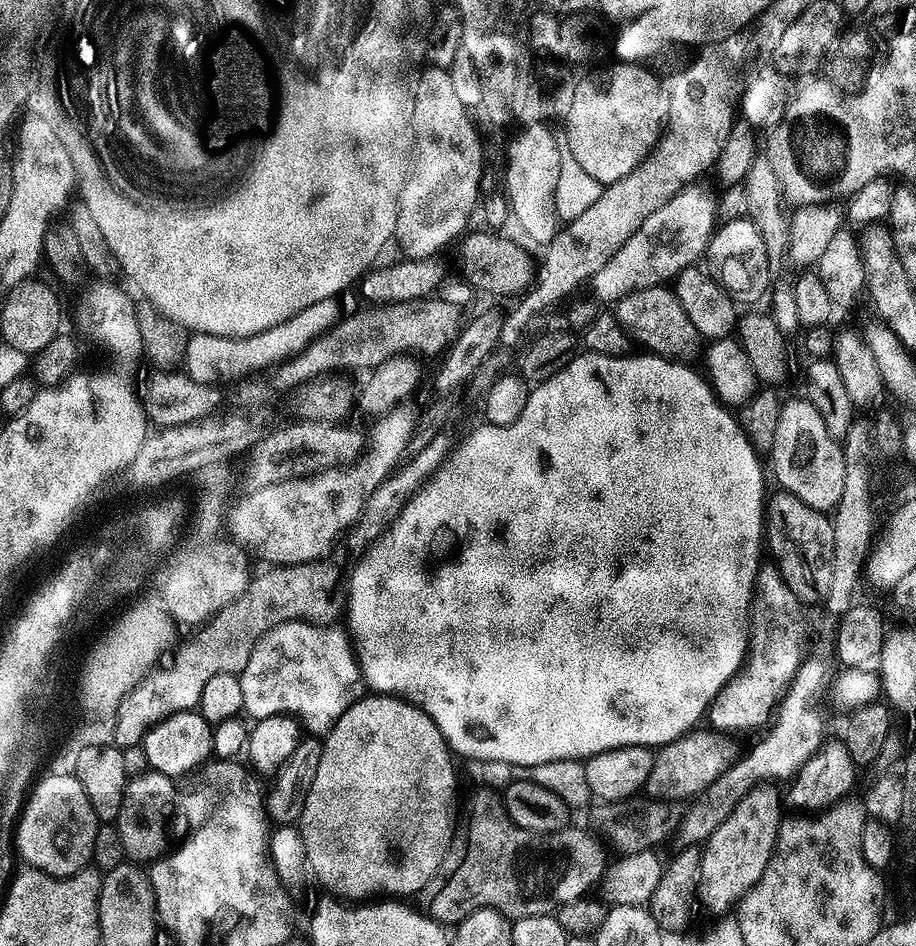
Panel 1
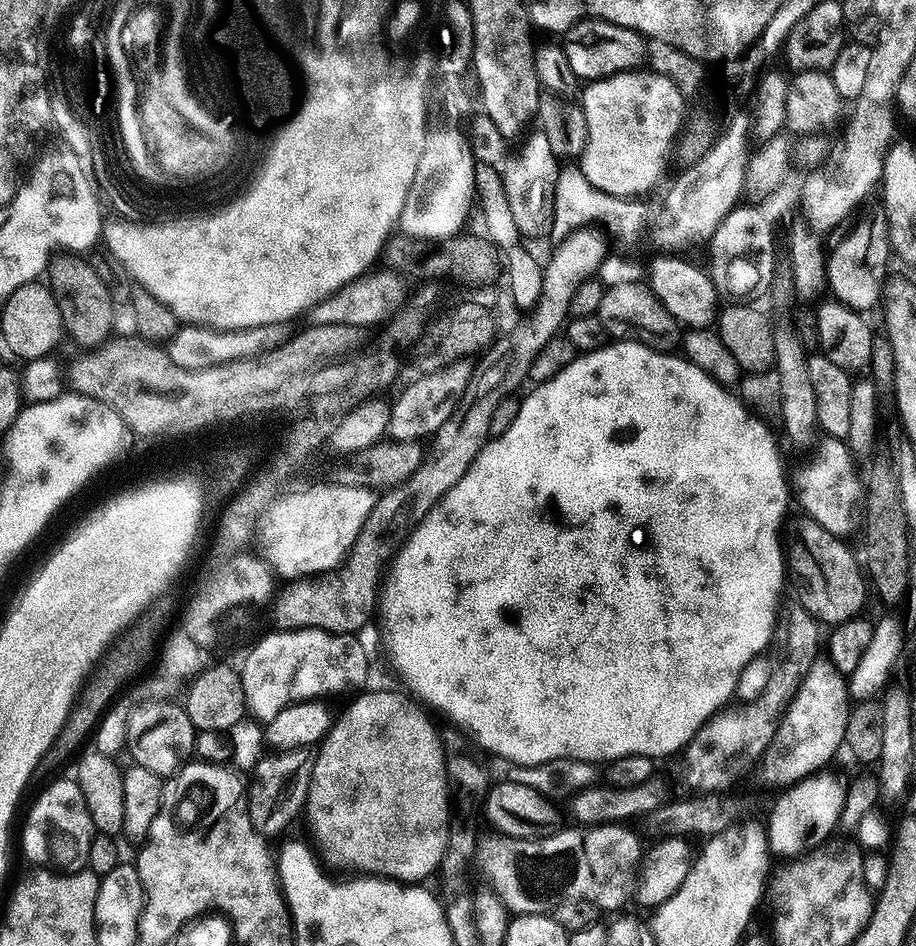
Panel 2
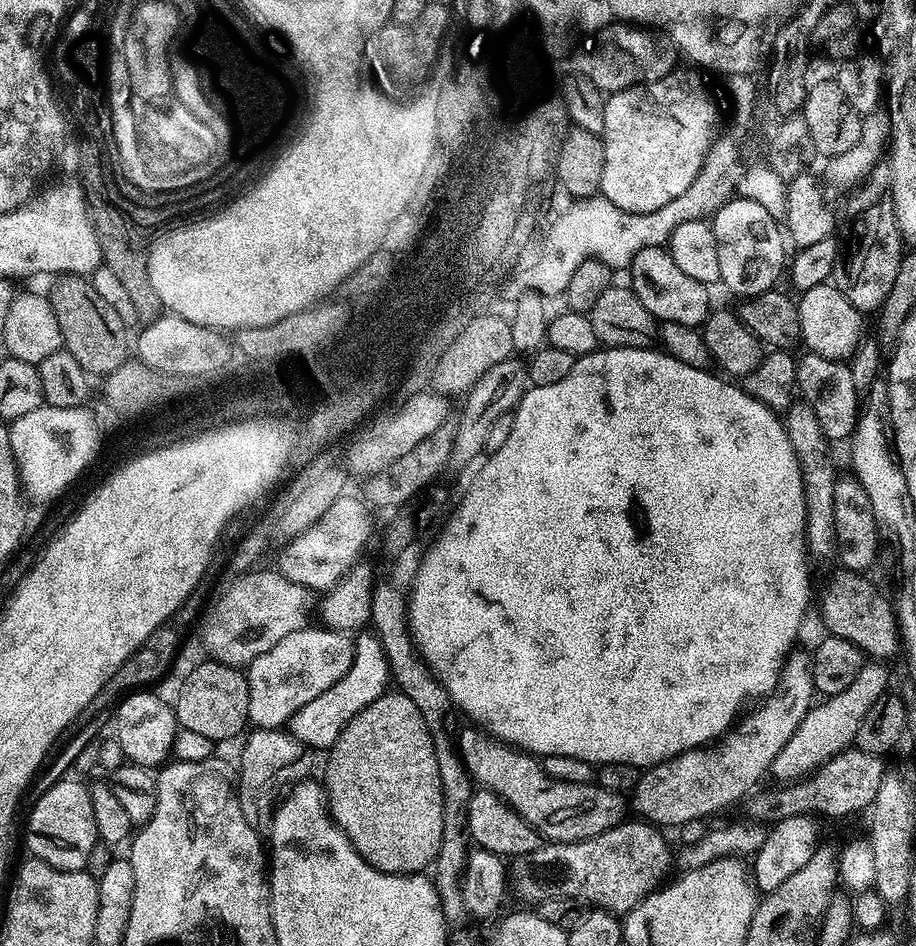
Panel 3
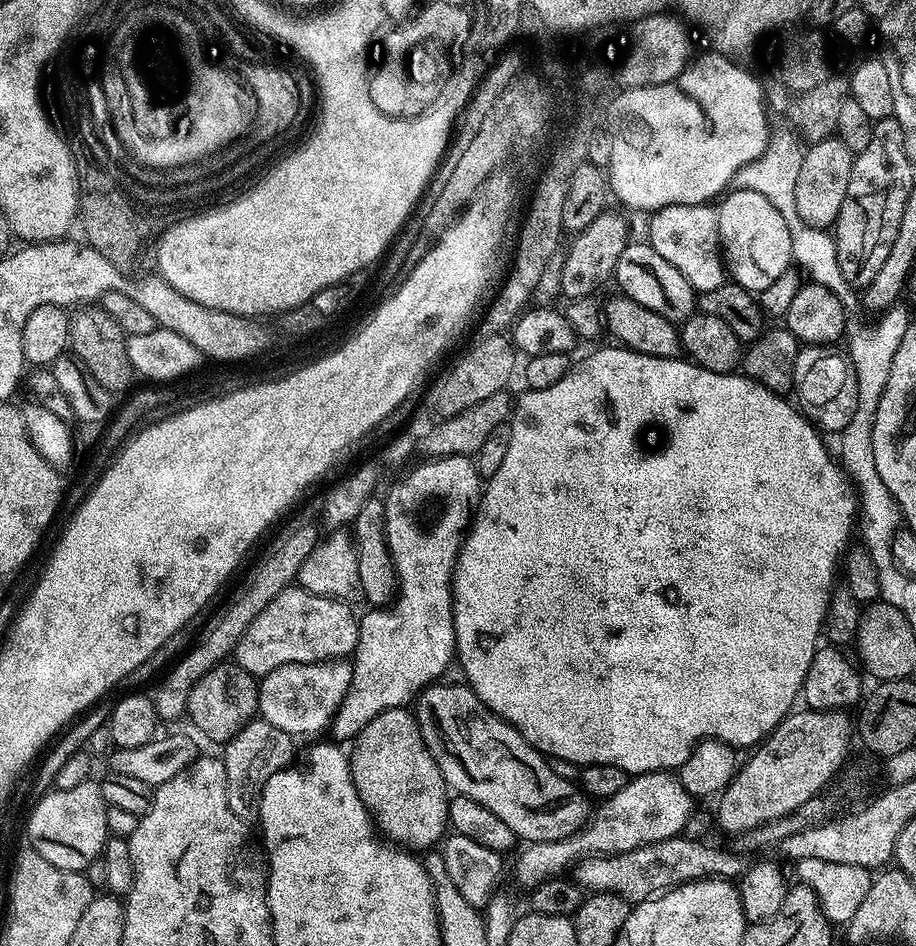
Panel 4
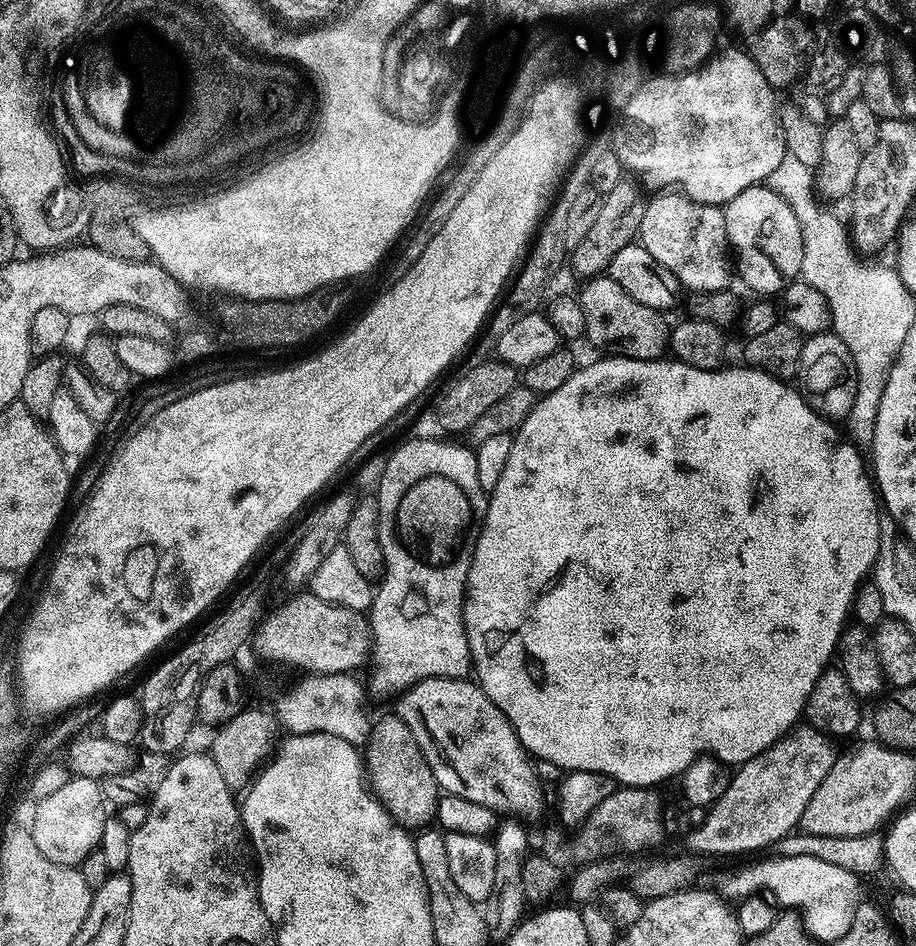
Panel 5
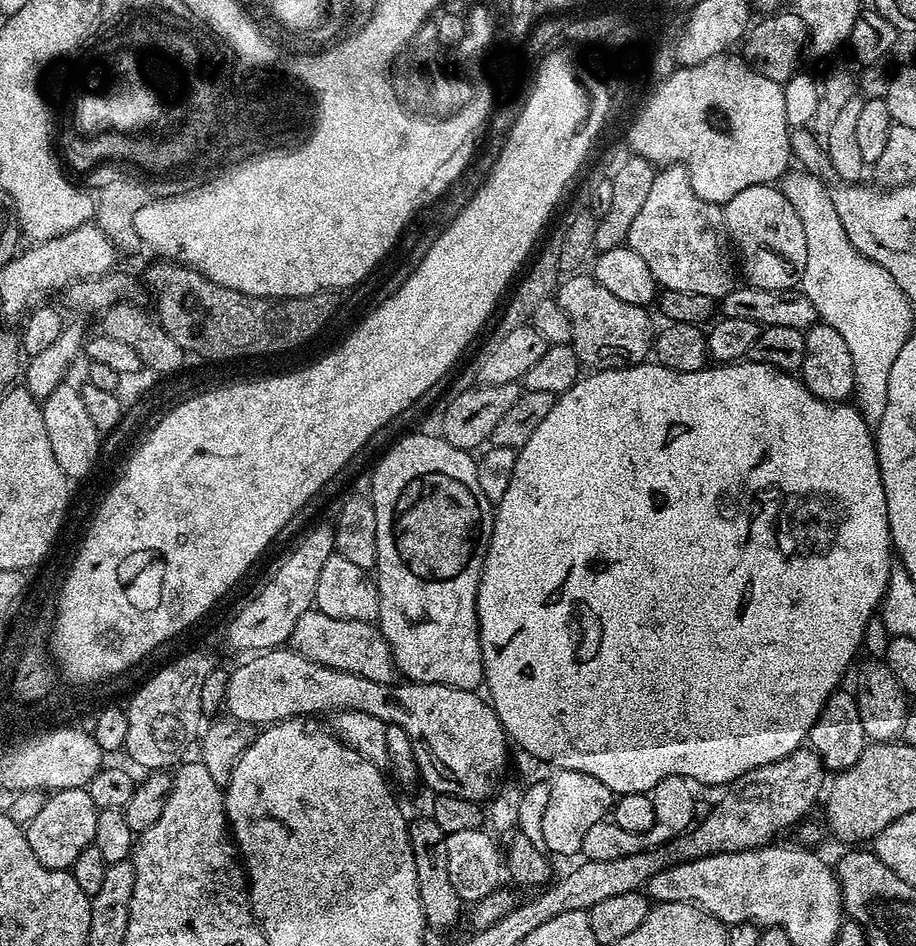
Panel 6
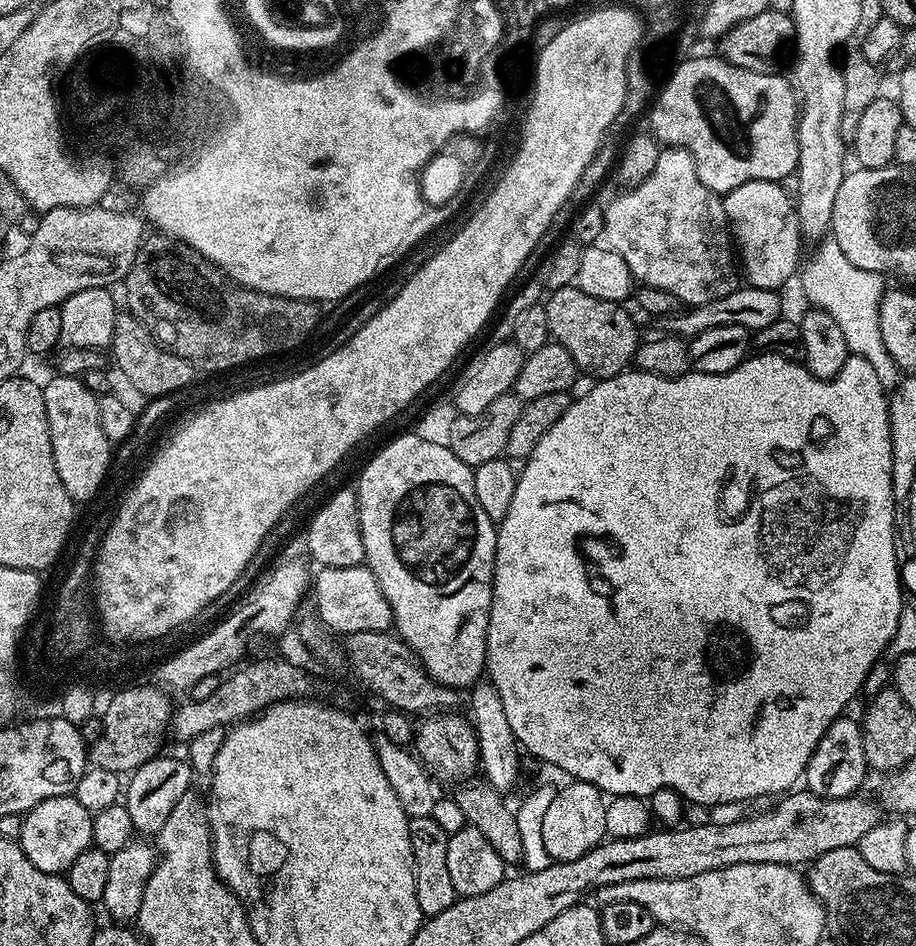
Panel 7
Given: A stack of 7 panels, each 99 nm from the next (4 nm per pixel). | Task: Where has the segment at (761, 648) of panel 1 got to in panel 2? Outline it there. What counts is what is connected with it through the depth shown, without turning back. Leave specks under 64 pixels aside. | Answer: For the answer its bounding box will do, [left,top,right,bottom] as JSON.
[682,606,819,794]

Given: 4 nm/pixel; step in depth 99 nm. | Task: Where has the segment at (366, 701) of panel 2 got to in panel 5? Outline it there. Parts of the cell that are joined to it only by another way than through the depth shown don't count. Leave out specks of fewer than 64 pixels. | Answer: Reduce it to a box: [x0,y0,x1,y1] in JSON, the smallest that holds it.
[362,714,442,830]

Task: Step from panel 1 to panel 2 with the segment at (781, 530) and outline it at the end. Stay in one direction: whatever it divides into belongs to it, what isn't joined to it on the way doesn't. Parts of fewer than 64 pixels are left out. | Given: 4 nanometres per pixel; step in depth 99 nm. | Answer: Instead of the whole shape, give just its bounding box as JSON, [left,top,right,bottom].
[786,518,870,626]

